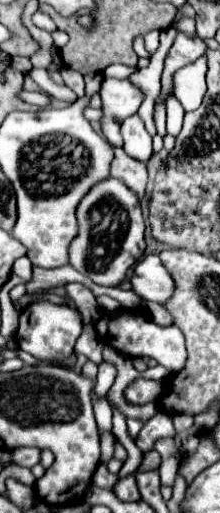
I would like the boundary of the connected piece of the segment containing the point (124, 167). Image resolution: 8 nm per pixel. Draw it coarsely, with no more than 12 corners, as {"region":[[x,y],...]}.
{"region":[[113,145],[111,175],[141,197],[147,185],[145,163]]}

